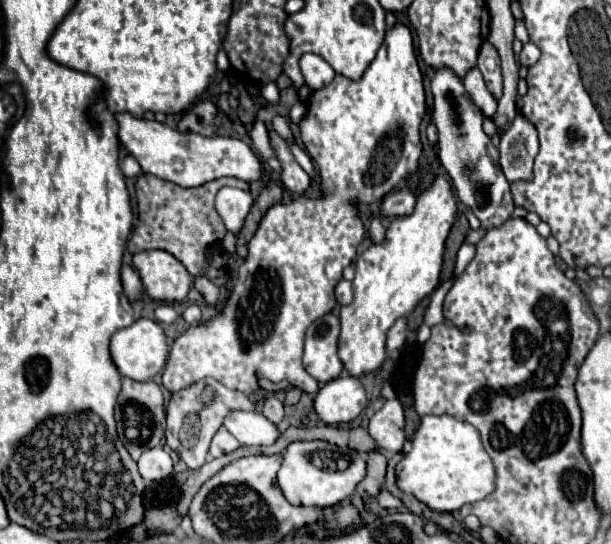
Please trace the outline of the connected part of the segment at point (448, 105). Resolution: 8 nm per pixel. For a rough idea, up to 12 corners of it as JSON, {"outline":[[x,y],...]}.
{"outline":[[432,78],[438,158],[460,202],[490,226],[512,216],[500,152],[462,80]]}

